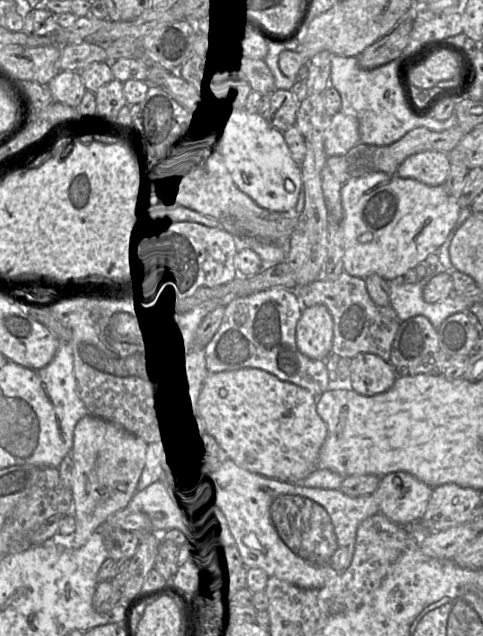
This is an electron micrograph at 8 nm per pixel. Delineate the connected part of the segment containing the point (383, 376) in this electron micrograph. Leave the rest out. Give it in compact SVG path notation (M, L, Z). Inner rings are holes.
M361 353L351 359L350 386L356 393L372 397L388 391L397 379L393 366L371 353Z

